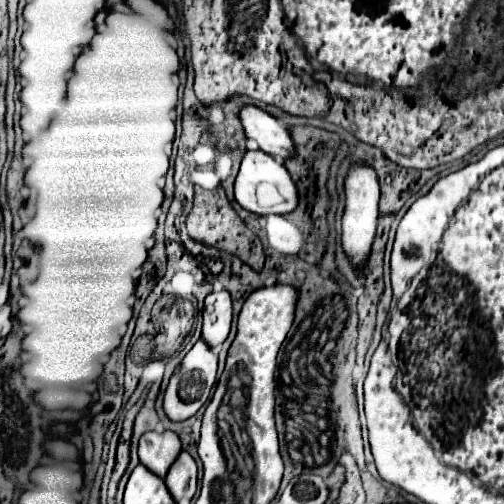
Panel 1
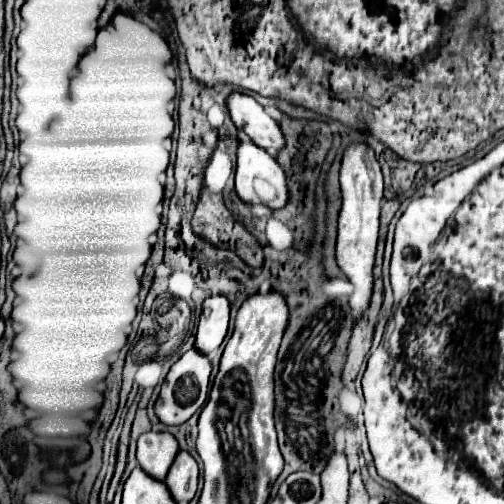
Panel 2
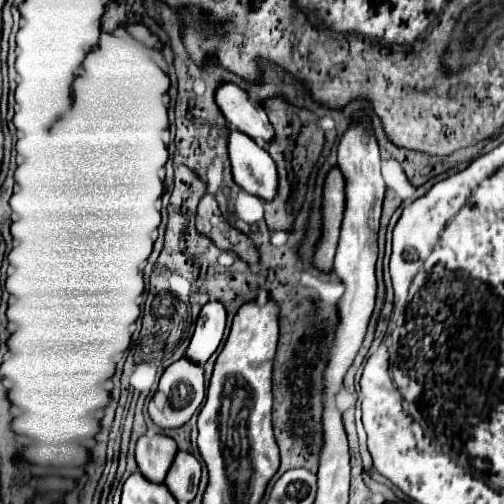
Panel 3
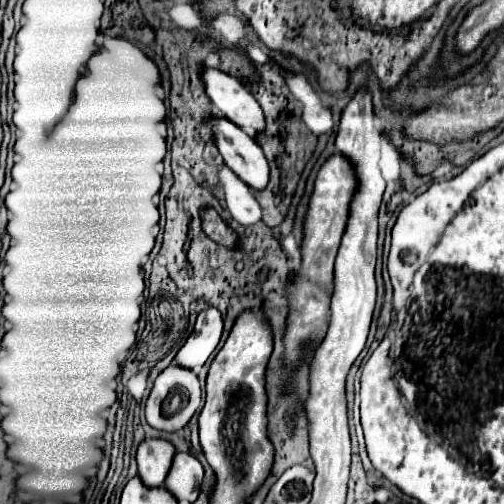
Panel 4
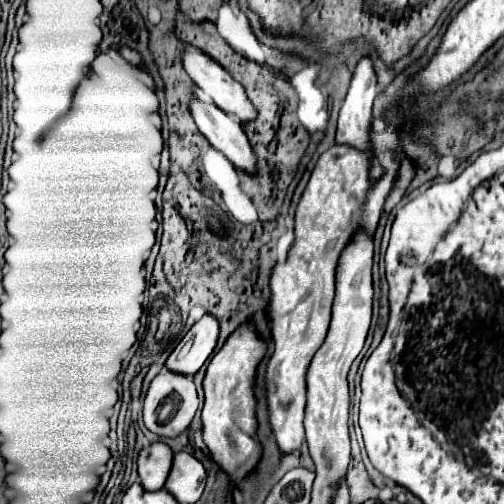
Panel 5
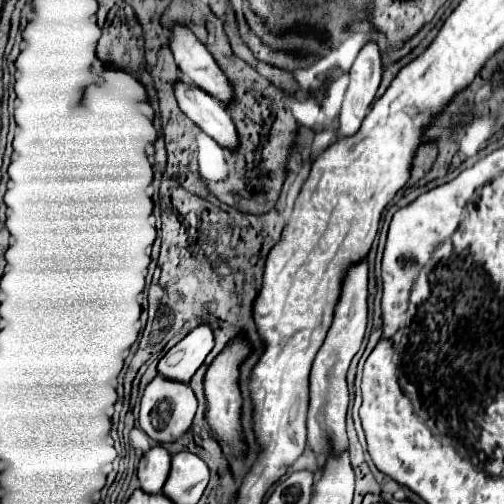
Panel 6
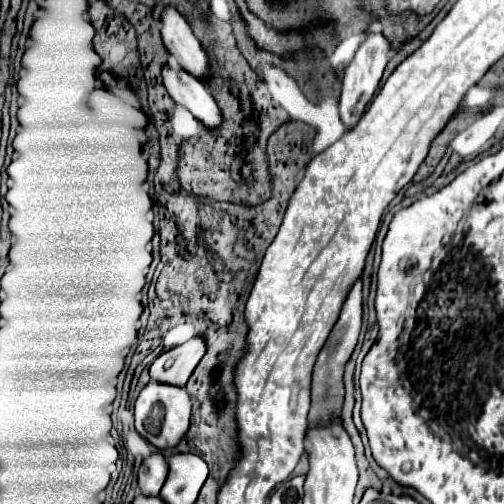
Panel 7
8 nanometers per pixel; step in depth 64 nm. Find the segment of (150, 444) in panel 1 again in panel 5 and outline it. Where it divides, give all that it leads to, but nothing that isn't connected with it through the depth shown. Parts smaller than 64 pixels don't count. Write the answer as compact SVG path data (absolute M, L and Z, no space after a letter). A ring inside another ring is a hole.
M154 442L150 446L144 446L138 454L138 474L140 482L148 490L160 490L164 488L166 476L172 466L172 450L164 442Z

